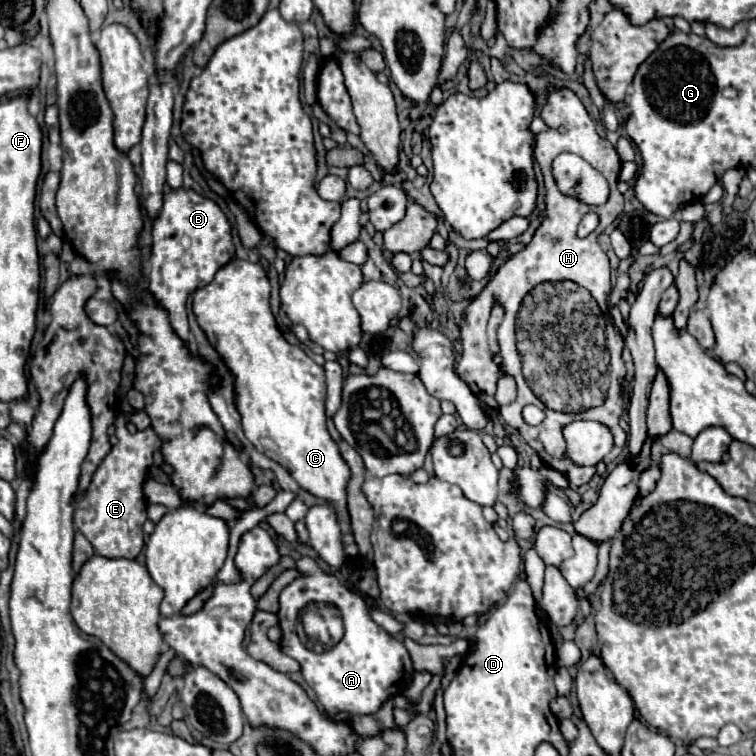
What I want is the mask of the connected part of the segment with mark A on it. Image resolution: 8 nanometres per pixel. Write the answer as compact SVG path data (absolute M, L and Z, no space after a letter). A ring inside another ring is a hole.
M312 558L298 560L296 570L300 572L300 578L292 580L280 592L280 610L276 614L282 630L282 652L300 662L306 684L316 692L318 702L330 716L338 712L374 714L390 696L402 694L412 682L414 668L406 646L370 618L368 604L360 594L350 592L334 576L324 574ZM308 602L328 602L342 608L344 638L328 652L316 654L306 650L294 632L296 616Z

